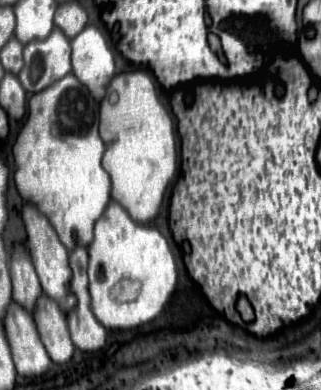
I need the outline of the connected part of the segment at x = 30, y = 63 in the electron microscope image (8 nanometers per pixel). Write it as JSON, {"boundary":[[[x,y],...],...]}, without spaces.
{"boundary":[[[59,28],[45,40],[31,40],[23,48],[25,66],[17,74],[19,82],[29,94],[41,92],[55,80],[71,72],[71,44]]]}

